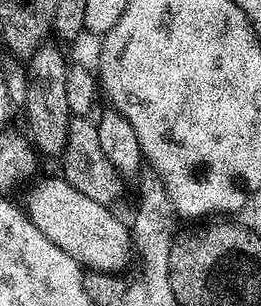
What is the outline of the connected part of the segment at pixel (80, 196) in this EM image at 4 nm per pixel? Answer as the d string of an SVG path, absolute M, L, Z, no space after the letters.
M65 177L42 178L33 183L34 187L26 194L24 211L36 228L56 248L68 252L86 270L125 271L126 261L132 258L132 243L127 223L121 222L111 207L96 204L84 192L76 192Z

